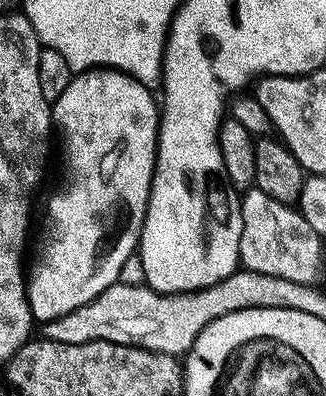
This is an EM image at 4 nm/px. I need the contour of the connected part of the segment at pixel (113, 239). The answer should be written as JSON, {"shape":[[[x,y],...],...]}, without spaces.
{"shape":[[[94,70],[74,75],[71,86],[67,86],[67,94],[59,98],[52,105],[53,118],[56,127],[65,135],[65,185],[49,200],[49,213],[45,216],[45,229],[41,232],[41,253],[37,256],[37,265],[32,265],[27,276],[29,289],[29,305],[33,311],[34,321],[42,325],[51,323],[52,320],[63,318],[99,298],[113,284],[118,283],[123,266],[127,258],[138,251],[141,243],[141,231],[145,229],[145,219],[149,213],[149,199],[153,193],[153,179],[157,174],[157,143],[161,139],[161,108],[159,100],[152,96],[150,85],[140,84],[134,76],[125,72],[112,70]]]}

